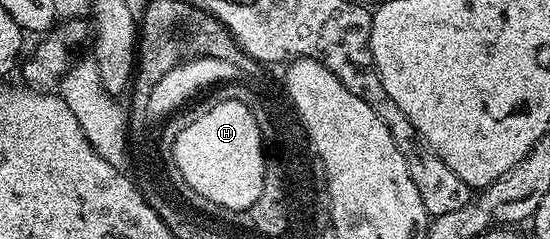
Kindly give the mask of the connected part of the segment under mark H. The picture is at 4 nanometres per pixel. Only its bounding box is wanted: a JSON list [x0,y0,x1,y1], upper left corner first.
[170,98,265,214]

